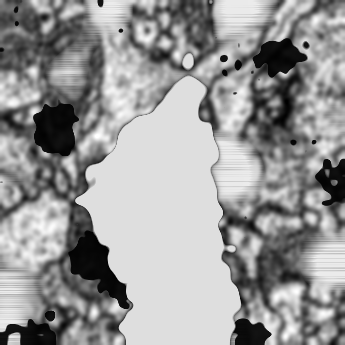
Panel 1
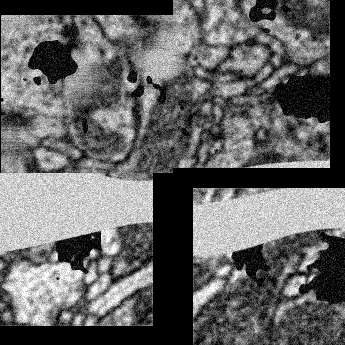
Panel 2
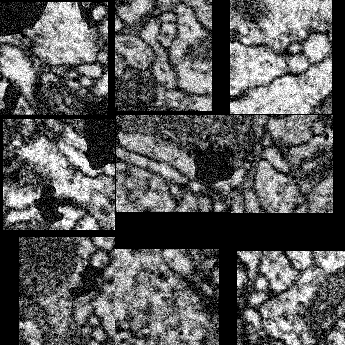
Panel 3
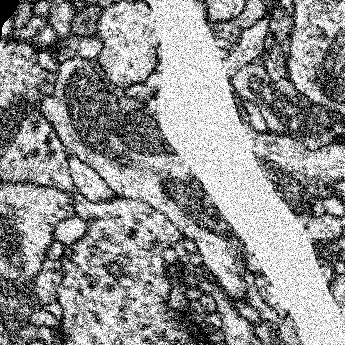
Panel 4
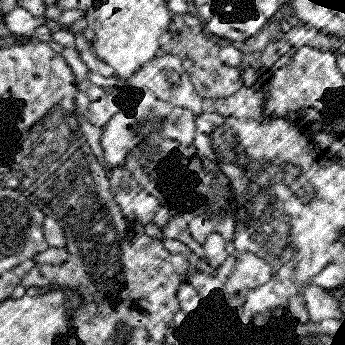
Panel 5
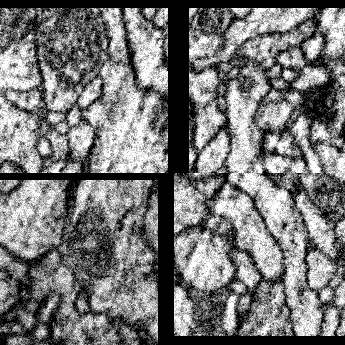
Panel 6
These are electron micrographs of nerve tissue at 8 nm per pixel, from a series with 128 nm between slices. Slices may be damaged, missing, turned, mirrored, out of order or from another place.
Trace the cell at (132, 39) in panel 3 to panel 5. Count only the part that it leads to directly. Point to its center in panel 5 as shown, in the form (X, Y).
(164, 76)

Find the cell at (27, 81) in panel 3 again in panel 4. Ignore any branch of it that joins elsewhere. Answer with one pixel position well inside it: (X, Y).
(61, 12)

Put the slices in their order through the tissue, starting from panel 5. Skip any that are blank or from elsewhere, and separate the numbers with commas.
5, 2, 3, 4, 1, 6

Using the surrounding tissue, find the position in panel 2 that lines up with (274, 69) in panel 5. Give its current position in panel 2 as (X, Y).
(24, 114)

